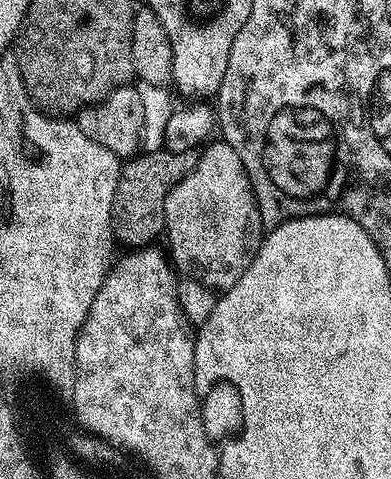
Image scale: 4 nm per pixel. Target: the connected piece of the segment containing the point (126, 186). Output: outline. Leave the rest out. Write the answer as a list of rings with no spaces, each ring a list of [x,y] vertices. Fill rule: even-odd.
[[[162,149],[160,151],[150,151],[148,153],[138,153],[128,161],[121,164],[121,176],[117,182],[117,192],[113,198],[113,238],[118,244],[130,243],[128,246],[139,249],[150,244],[153,238],[162,234],[165,226],[165,198],[170,187],[174,187],[186,171],[197,162],[198,152],[192,151],[170,151]]]

